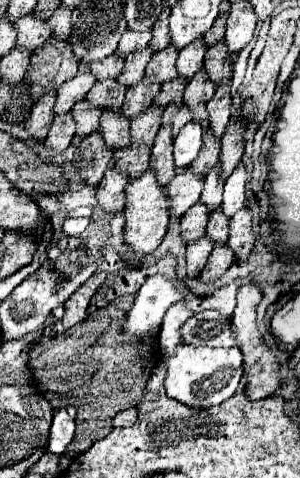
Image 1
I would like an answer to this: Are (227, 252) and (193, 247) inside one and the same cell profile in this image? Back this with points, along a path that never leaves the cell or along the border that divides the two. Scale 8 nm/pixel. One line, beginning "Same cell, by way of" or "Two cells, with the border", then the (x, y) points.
Two cells, with the border (199, 275), (204, 269), (215, 244)

